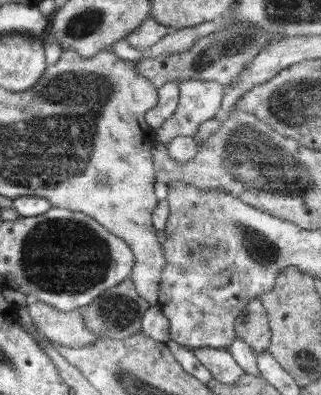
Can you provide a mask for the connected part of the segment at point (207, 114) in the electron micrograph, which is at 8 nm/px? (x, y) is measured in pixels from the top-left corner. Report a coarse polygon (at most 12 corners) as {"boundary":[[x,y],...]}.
{"boundary":[[181,81],[174,113],[156,142],[193,137],[219,111],[224,87]]}

